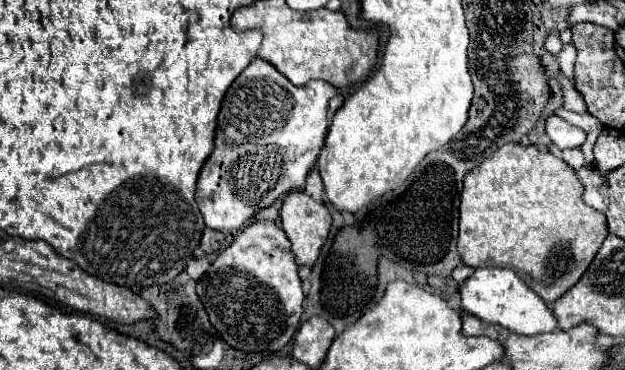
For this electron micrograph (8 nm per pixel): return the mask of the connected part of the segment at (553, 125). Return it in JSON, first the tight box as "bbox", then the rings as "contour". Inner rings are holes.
{"bbox":[545,115,587,149],"contour":[[[551,115],[547,119],[545,131],[549,135],[549,139],[559,147],[559,149],[567,149],[567,147],[581,147],[587,139],[583,129],[577,129],[573,125],[569,125],[567,121],[563,121],[557,115]]]}

